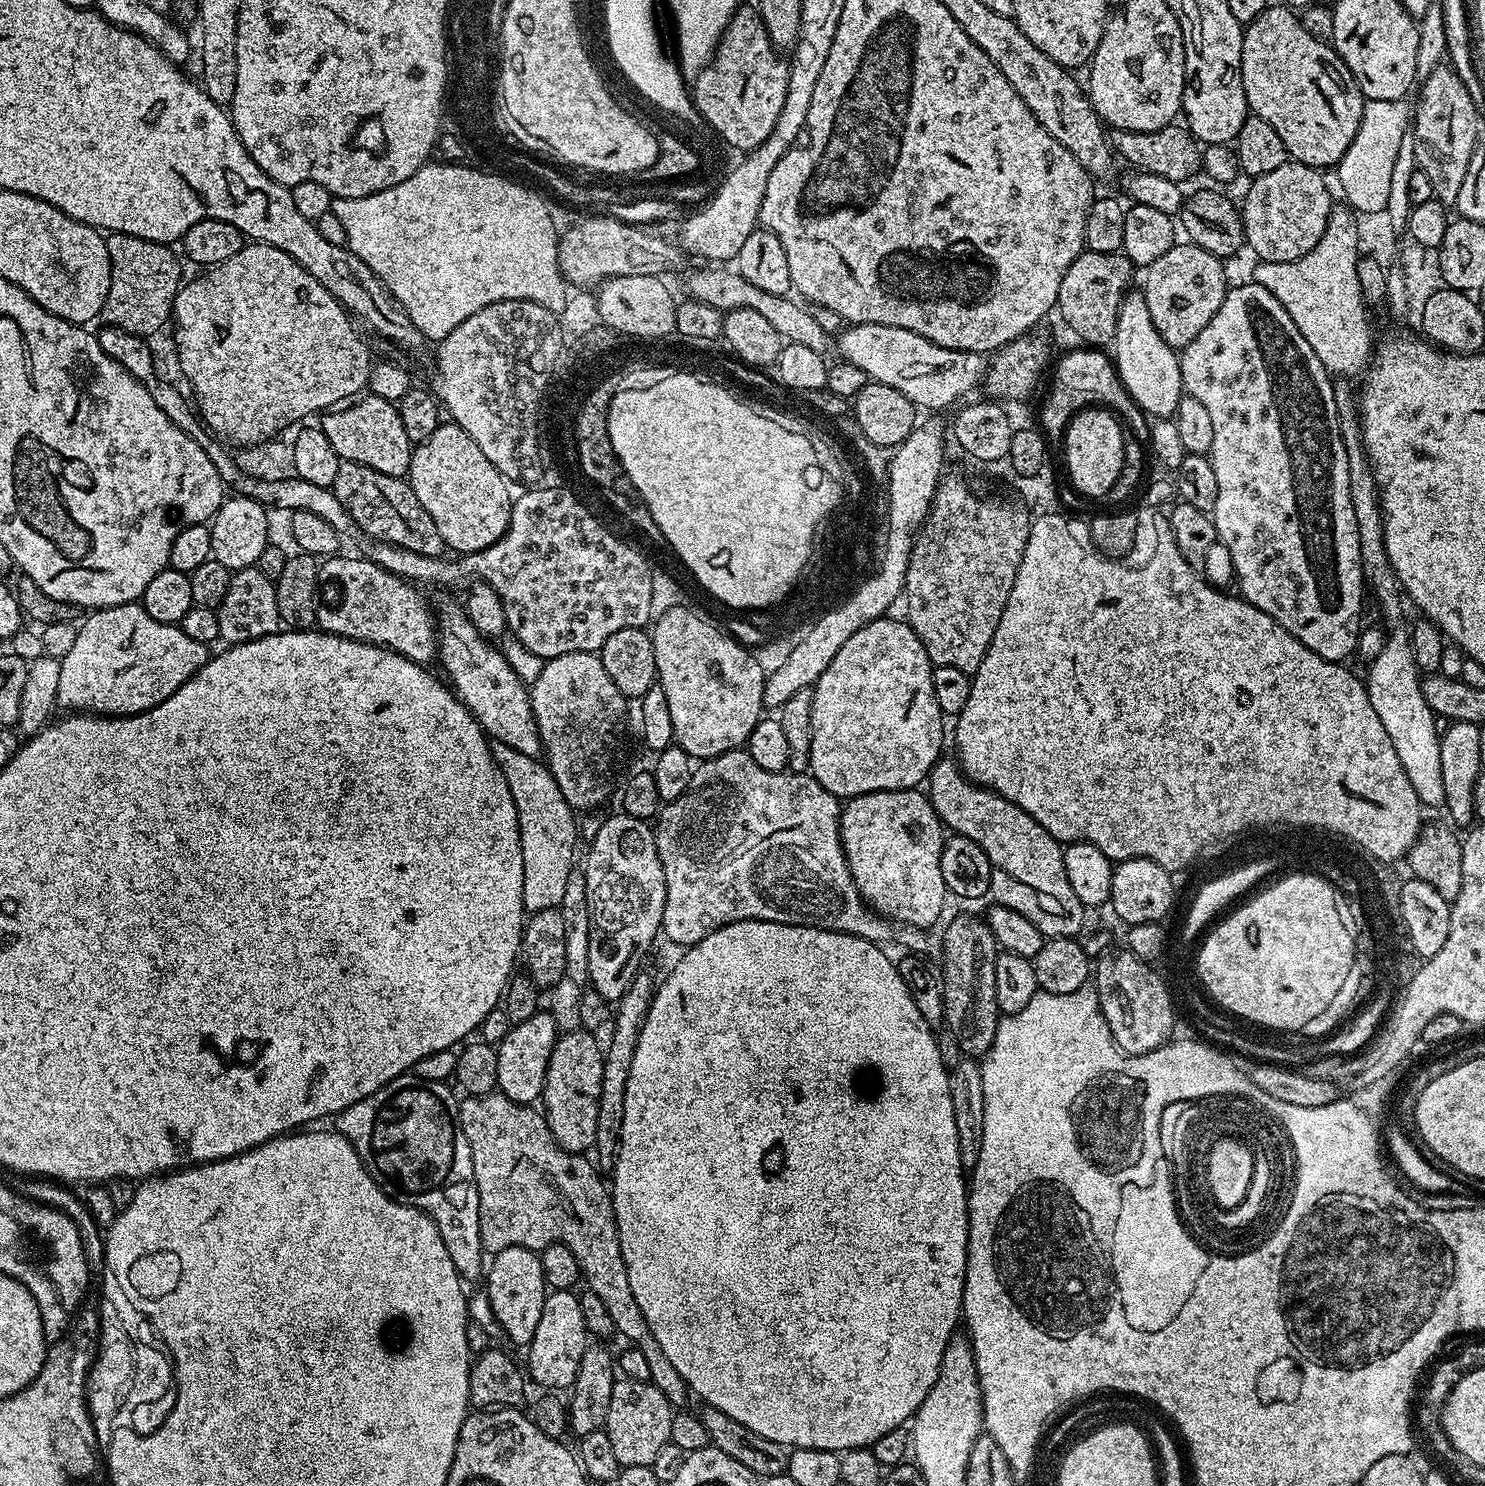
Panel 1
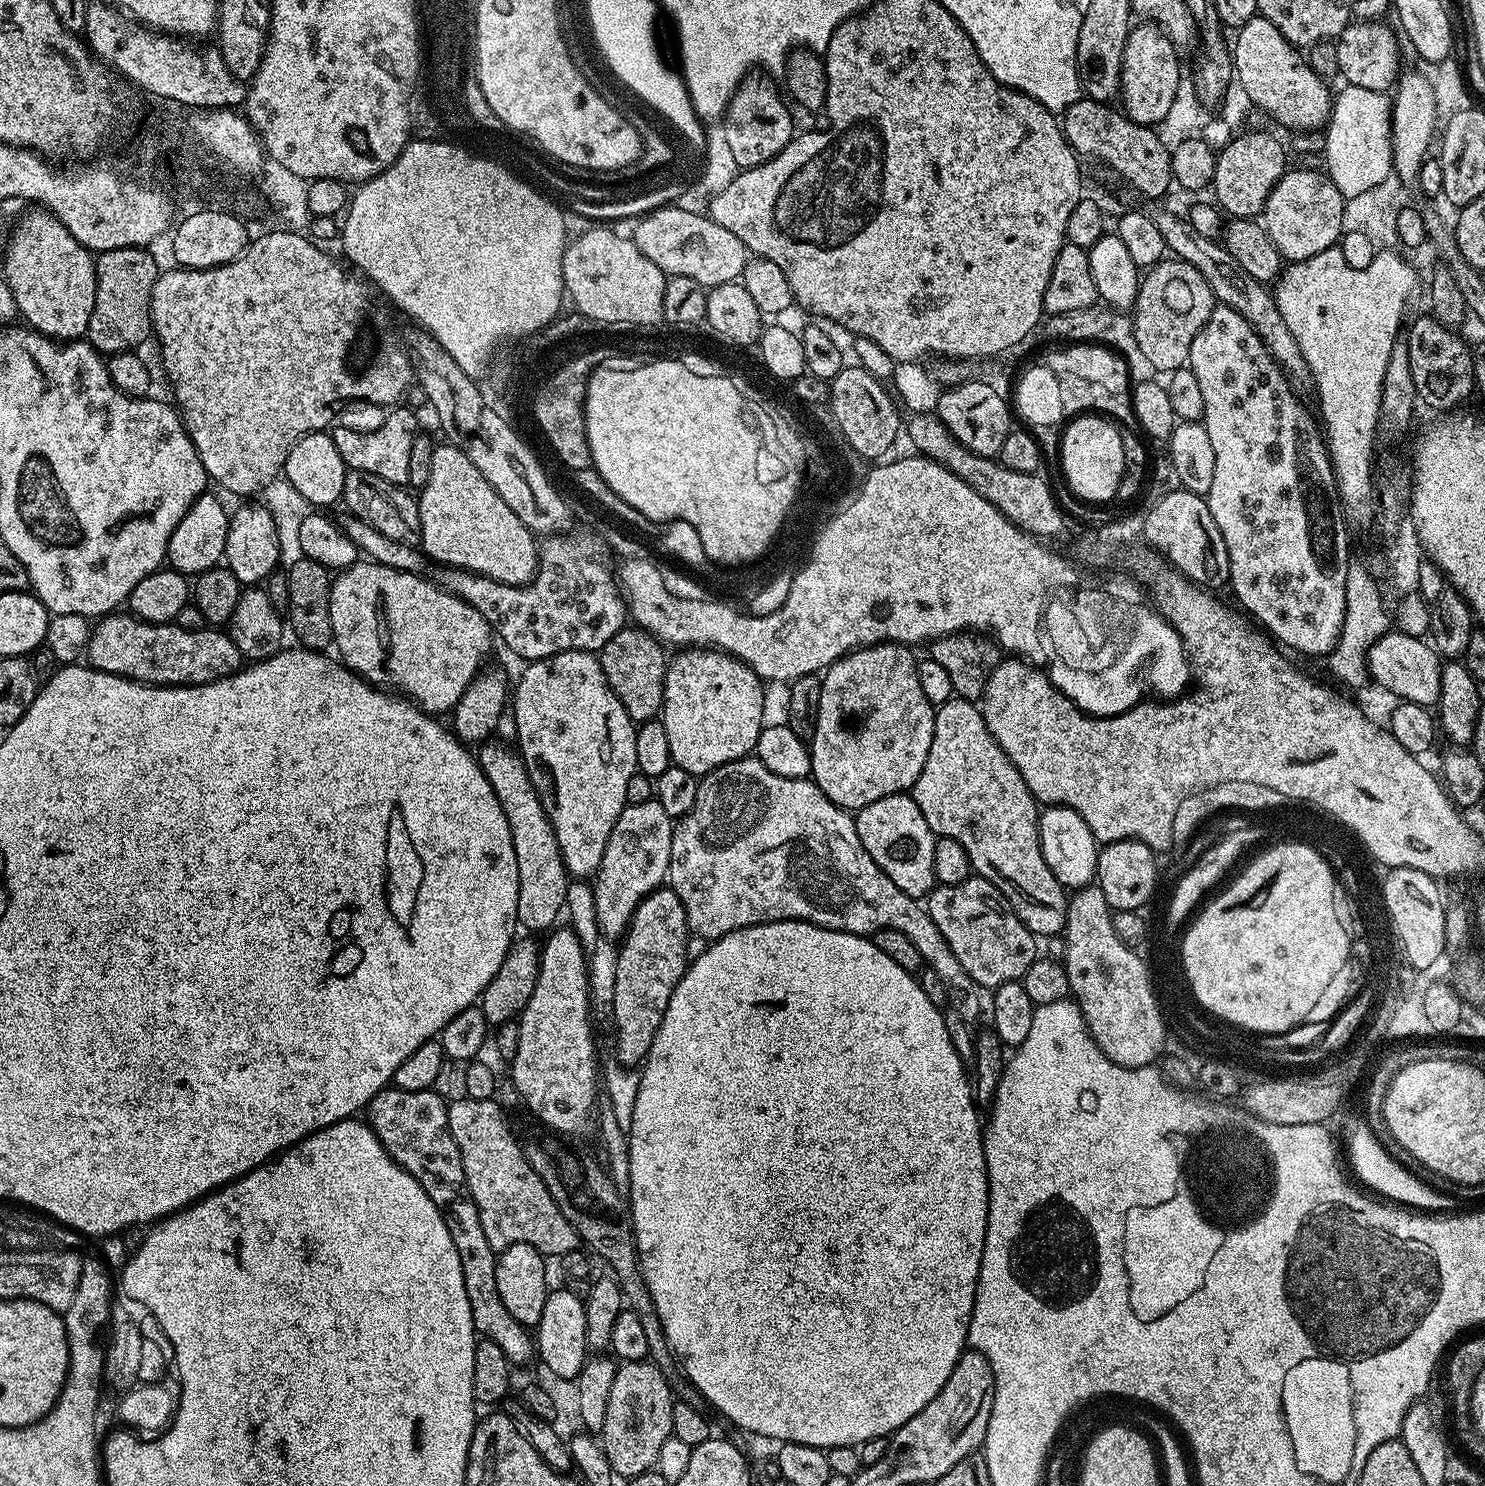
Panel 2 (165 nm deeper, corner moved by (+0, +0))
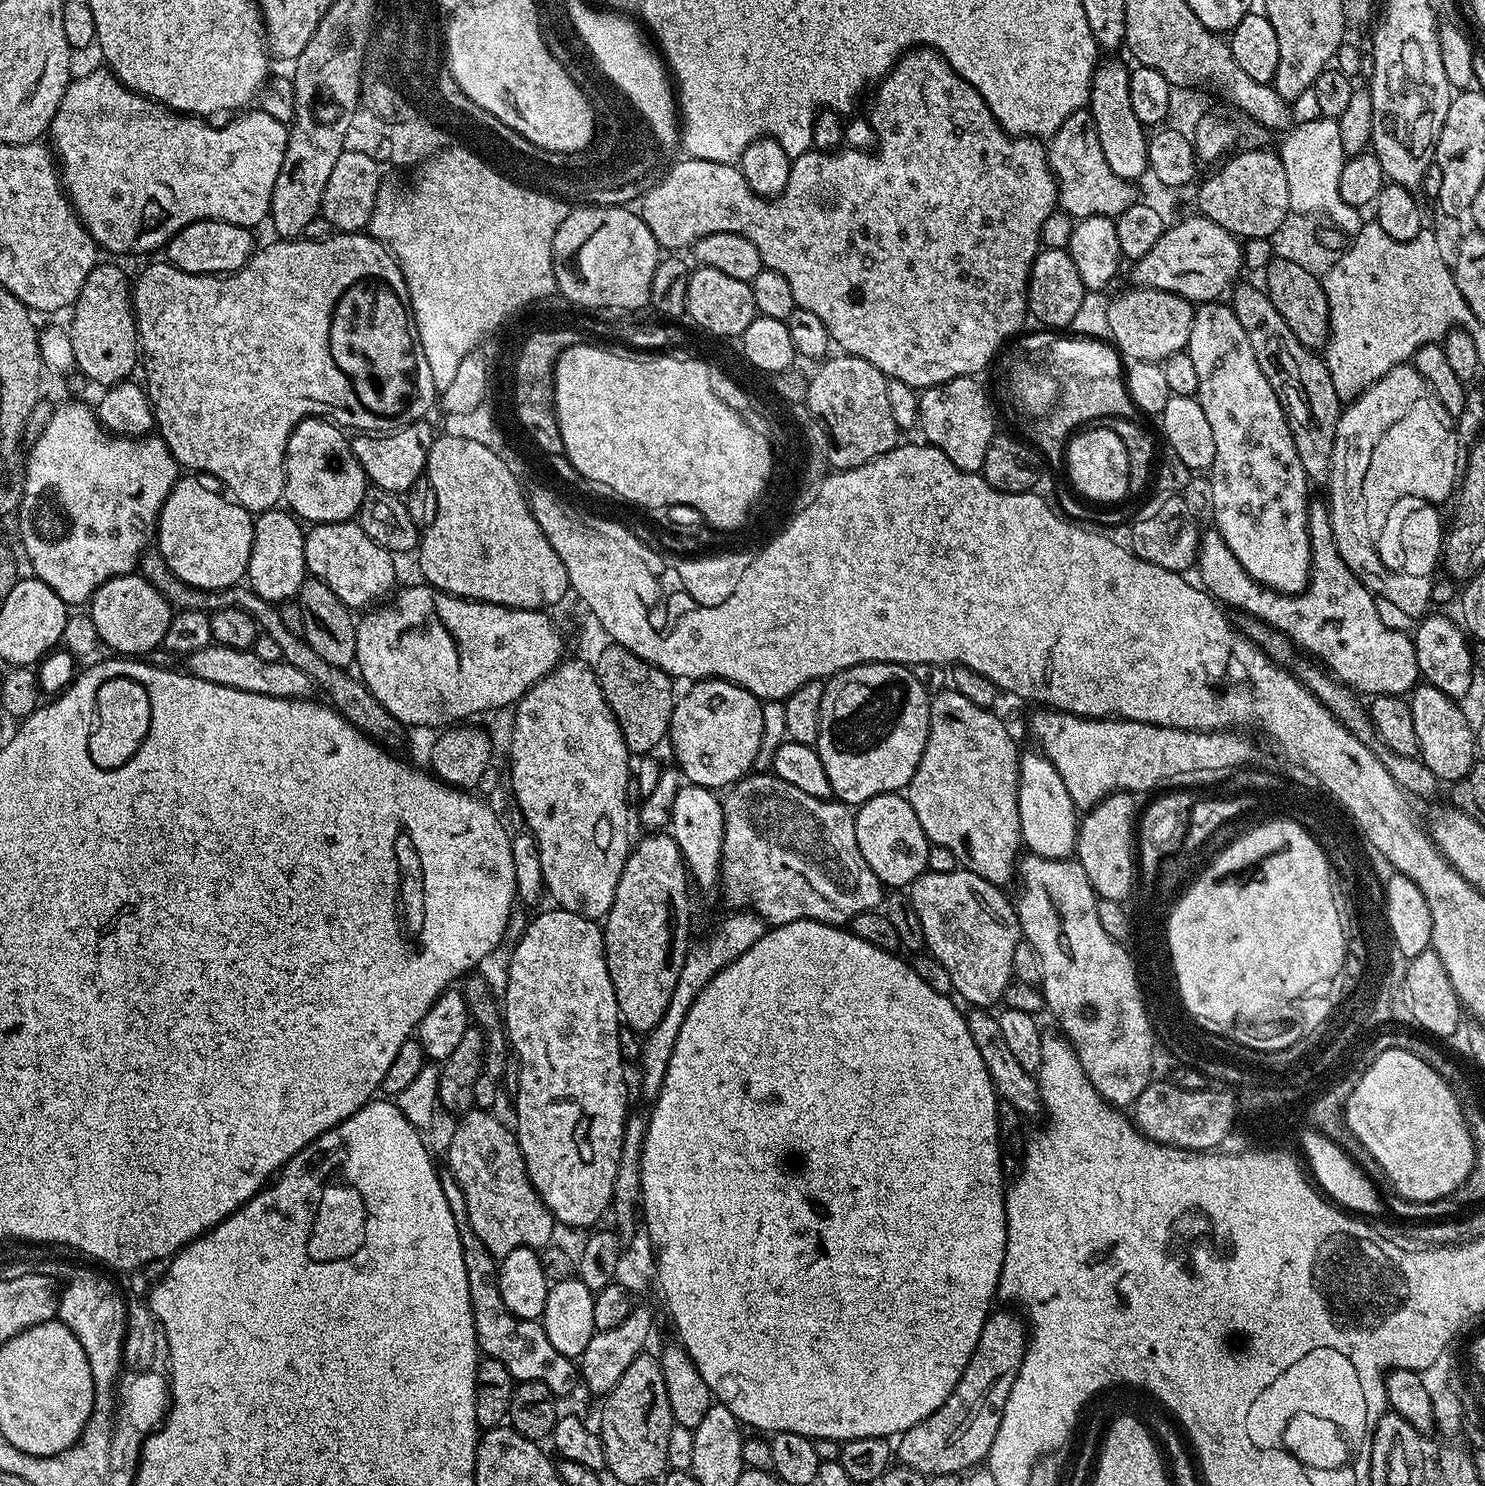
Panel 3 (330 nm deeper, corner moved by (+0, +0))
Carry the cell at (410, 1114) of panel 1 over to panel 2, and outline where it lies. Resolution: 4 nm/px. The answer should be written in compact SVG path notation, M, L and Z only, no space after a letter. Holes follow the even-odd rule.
M395 1086L384 1088L368 1104L366 1122L395 1164L420 1183L422 1190L430 1194L434 1206L438 1206L444 1215L450 1238L454 1238L454 1246L462 1262L462 1282L466 1286L466 1298L470 1298L470 1314L477 1333L499 1346L502 1354L506 1354L509 1365L528 1364L537 1355L534 1336L511 1316L506 1306L502 1306L496 1281L498 1252L490 1246L490 1242L486 1242L486 1234L478 1218L478 1206L474 1206L474 1198L462 1170L460 1151L448 1129L448 1104L438 1093L436 1090L404 1092Z

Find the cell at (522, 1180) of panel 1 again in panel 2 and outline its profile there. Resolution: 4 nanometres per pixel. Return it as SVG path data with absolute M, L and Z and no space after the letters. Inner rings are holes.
M495 1099L490 1100L460 1100L448 1104L448 1129L460 1151L462 1170L466 1174L466 1182L470 1194L474 1198L474 1206L478 1206L478 1218L482 1222L482 1230L486 1234L486 1242L497 1250L503 1250L515 1244L529 1244L534 1246L545 1258L562 1258L568 1252L575 1252L578 1248L576 1231L566 1222L562 1210L550 1198L550 1190L538 1178L538 1174L525 1158L520 1143L516 1140L516 1132L508 1129L504 1121L505 1109Z

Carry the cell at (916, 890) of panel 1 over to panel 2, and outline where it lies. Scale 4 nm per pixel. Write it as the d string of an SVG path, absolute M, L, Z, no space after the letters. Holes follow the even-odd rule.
M897 794L878 798L878 802L870 802L859 809L854 816L858 838L874 858L874 862L906 894L917 898L927 897L937 887L934 874L934 846L936 836L930 830L926 818L922 818L922 810L918 810L916 801L908 794Z

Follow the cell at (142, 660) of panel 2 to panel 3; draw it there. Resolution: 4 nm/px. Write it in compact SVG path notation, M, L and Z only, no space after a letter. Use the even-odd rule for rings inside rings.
M213 642L202 650L187 653L186 660L188 660L186 665L188 675L197 676L206 682L214 682L218 686L230 686L234 690L250 694L266 694L274 698L291 700L311 697L314 692L312 680L306 674L302 674L302 670L290 666L284 659L278 662L266 662L247 648L231 648Z

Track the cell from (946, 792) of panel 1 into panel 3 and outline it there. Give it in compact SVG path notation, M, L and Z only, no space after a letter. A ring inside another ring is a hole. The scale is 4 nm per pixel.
M943 690L935 693L930 700L930 726L926 738L926 750L922 750L922 758L918 762L918 770L914 778L908 783L906 799L911 802L914 814L918 814L918 822L932 844L946 846L954 854L957 865L963 866L967 871L986 878L986 882L997 886L1005 886L1018 872L1018 861L1022 856L1022 841L1020 838L1020 819L1018 818L1018 786L1020 785L1020 752L1008 733L1008 728L992 713L992 710L970 702L970 698L962 698L955 690Z

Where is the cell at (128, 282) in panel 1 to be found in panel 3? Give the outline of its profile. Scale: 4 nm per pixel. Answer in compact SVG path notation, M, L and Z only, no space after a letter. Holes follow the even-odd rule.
M104 262L97 263L94 270L90 270L90 274L86 274L86 282L82 282L82 290L78 294L76 303L71 305L70 313L72 312L72 325L67 325L68 336L70 338L70 345L73 346L73 356L76 359L75 367L78 372L85 376L88 380L93 380L99 386L107 386L110 384L120 384L122 381L129 379L133 375L132 371L137 371L138 368L138 337L136 334L136 312L132 309L132 290L130 287L130 280L124 277L124 272L116 264L104 264Z

